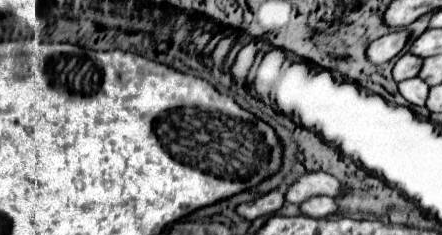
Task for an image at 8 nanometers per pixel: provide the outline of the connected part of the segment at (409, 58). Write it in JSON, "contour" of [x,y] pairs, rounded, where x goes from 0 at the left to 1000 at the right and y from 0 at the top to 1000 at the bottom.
{"contour":[[[916,226],[903,243],[903,260],[889,285],[889,336],[903,353],[916,336],[943,328],[952,302],[952,277],[957,277],[957,243],[939,243],[934,226]]]}

